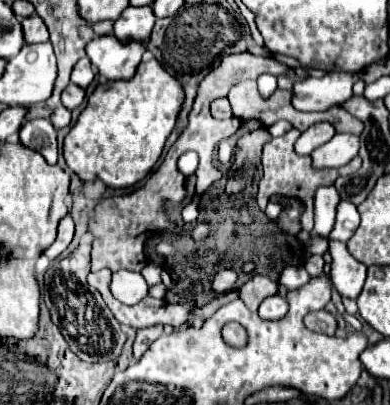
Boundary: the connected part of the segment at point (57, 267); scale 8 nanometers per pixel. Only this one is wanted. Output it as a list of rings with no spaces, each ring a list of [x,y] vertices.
[[[87,231],[73,253],[69,253],[61,261],[55,261],[47,269],[47,273],[43,277],[43,285],[41,285],[41,295],[43,295],[43,301],[49,309],[49,313],[51,313],[53,323],[59,327],[59,331],[63,333],[71,351],[79,359],[83,359],[83,361],[111,361],[121,353],[121,347],[125,343],[125,333],[121,333],[121,325],[107,309],[99,291],[87,283],[87,273],[91,268],[93,239],[93,234]]]

